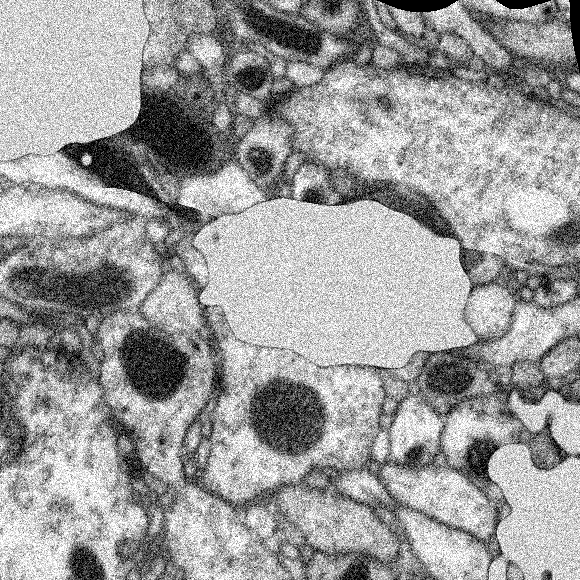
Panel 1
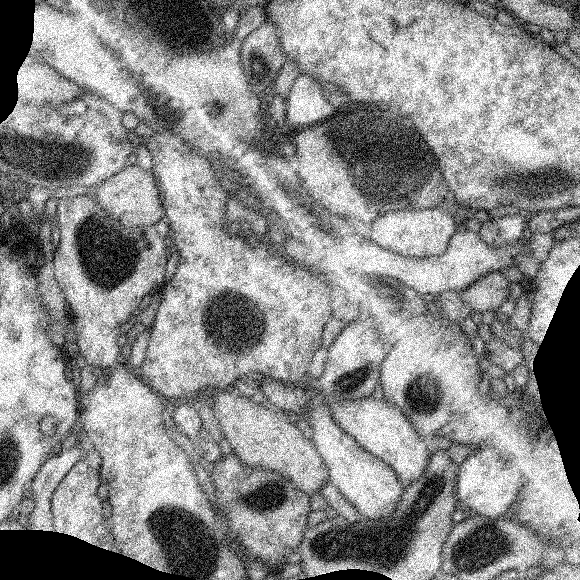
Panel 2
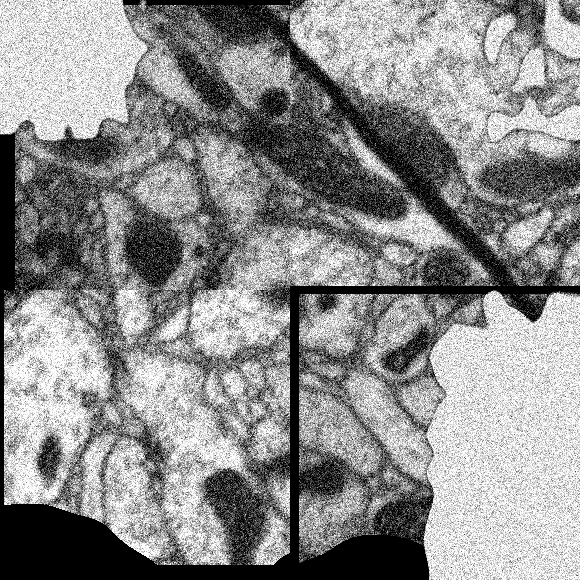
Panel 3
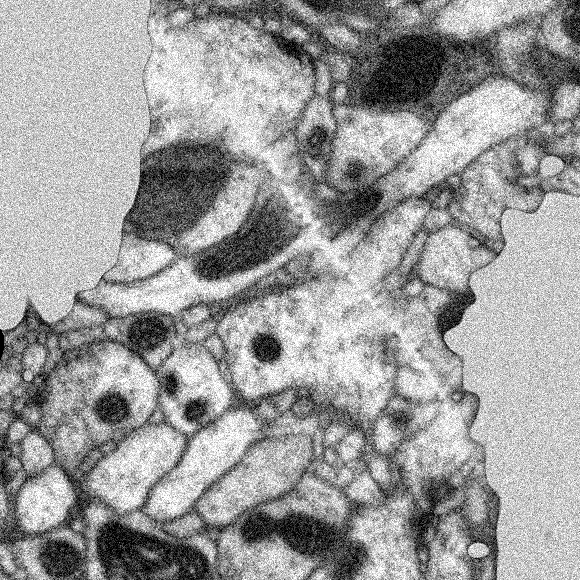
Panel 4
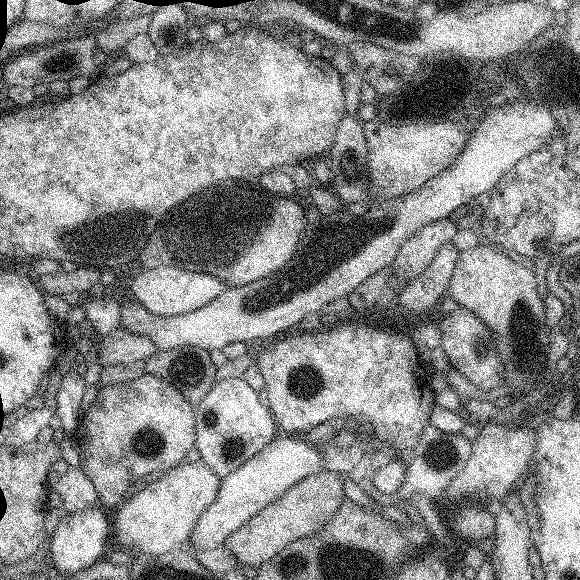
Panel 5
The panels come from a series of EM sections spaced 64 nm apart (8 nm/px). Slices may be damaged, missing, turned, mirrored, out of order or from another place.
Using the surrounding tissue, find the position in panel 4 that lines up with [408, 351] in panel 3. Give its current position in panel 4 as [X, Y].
[183, 396]

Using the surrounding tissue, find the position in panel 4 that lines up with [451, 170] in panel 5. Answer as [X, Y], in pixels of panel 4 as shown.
[427, 153]

